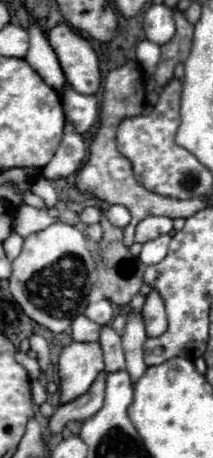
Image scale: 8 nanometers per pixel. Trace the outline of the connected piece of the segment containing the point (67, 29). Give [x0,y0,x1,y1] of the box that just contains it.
[48,23,100,95]

